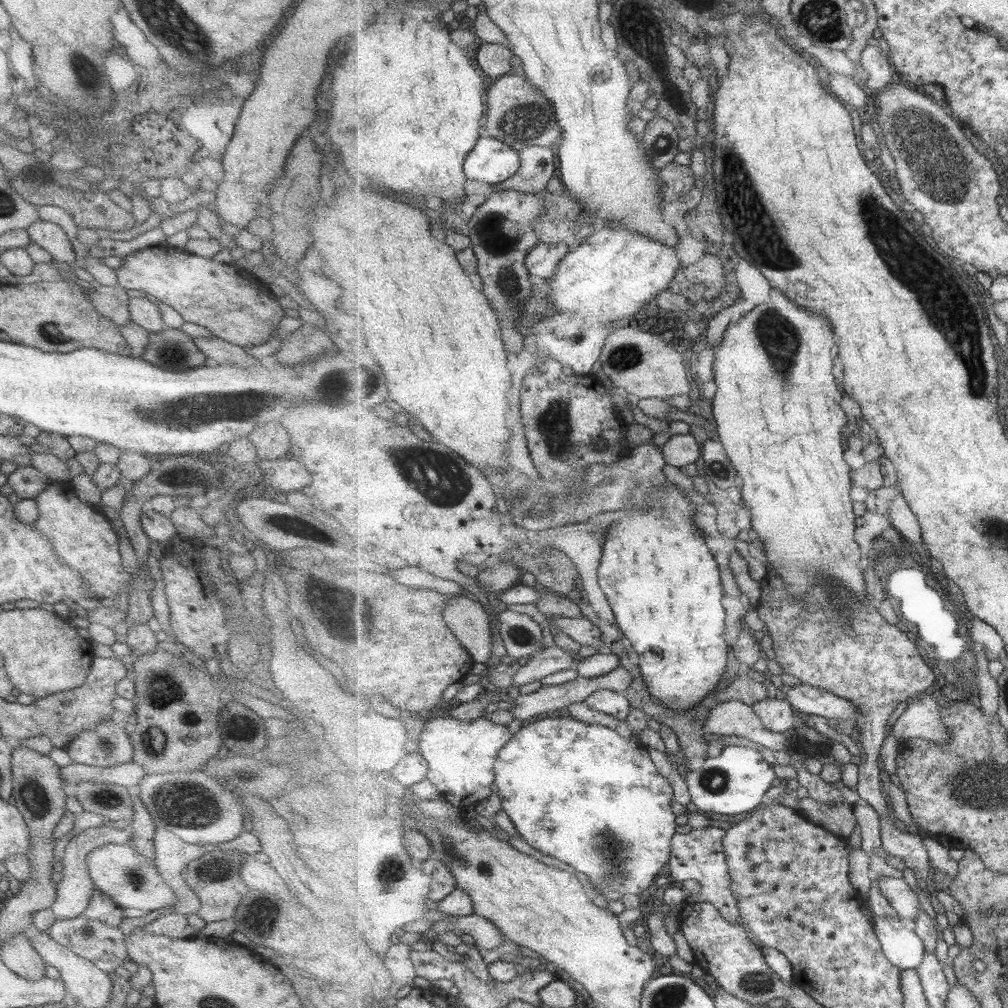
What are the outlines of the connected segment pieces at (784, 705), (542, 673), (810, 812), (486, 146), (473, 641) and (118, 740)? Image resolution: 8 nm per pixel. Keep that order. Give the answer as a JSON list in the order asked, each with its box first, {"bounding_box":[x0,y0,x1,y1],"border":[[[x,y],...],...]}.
[{"bounding_box":[753,695,797,733],"border":[[[779,695],[760,701],[753,705],[753,709],[769,730],[782,733],[789,728],[793,729],[793,725],[797,724],[796,713],[786,698]]]},{"bounding_box":[512,646,575,692],"border":[[[557,646],[540,650],[528,661],[529,665],[521,663],[519,670],[513,676],[512,692],[515,692],[519,686],[537,682],[537,680],[551,676],[555,672],[561,672],[561,670],[571,669],[575,662],[574,654]]]},{"bounding_box":[793,796,857,838],"border":[[[808,796],[801,799],[793,809],[813,824],[829,829],[829,832],[842,838],[847,838],[857,824],[853,805],[845,801],[821,804]]]},{"bounding_box":[463,134,521,186],"border":[[[483,134],[477,141],[477,148],[467,156],[463,170],[467,179],[493,186],[511,178],[520,166],[521,157],[517,150],[489,134]]]},{"bounding_box":[442,595,493,663],"border":[[[451,595],[442,609],[443,621],[476,662],[486,663],[491,657],[493,638],[488,610],[469,595]]]},{"bounding_box":[65,715,133,766],"border":[[[115,715],[106,718],[97,724],[95,728],[80,732],[79,736],[65,748],[72,762],[89,766],[117,766],[118,764],[130,762],[133,754],[130,738],[116,725],[120,717]]]}]

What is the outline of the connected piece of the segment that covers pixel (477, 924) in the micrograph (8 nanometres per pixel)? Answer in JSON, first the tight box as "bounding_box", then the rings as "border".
{"bounding_box":[425,914,506,949],"border":[[[477,914],[435,921],[430,926],[430,930],[425,933],[425,938],[432,940],[432,938],[437,938],[439,934],[449,932],[449,930],[470,935],[475,940],[475,945],[486,949],[496,949],[501,946],[501,942],[506,940],[491,920]]]}

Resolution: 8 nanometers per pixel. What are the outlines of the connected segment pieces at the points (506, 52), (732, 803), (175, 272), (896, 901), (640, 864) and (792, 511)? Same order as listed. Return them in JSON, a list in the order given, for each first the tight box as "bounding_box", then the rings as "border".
[{"bounding_box":[476,43,515,80],"border":[[[479,43],[476,61],[486,75],[499,80],[511,74],[511,58],[515,55],[509,45]]]},{"bounding_box":[686,745,775,816],"border":[[[734,745],[726,746],[721,756],[707,758],[701,769],[690,771],[686,777],[692,794],[693,809],[703,814],[716,812],[727,816],[743,815],[758,808],[775,778],[775,768],[765,761],[759,750]]]},{"bounding_box":[117,245,285,346],"border":[[[170,245],[147,247],[127,252],[122,257],[121,267],[117,270],[118,285],[129,290],[140,290],[154,296],[157,301],[171,306],[183,321],[203,326],[213,337],[237,344],[252,346],[263,344],[272,338],[273,330],[279,330],[277,323],[285,315],[279,293],[256,278],[250,271],[237,268],[233,263],[217,263],[209,258],[195,256]]]},{"bounding_box":[878,876,922,924],"border":[[[878,876],[881,890],[897,911],[898,916],[913,924],[922,911],[919,898],[915,891],[913,892],[913,888],[902,878]]]},{"bounding_box":[496,715,679,902],"border":[[[550,715],[535,719],[525,727],[521,726],[513,738],[500,750],[496,762],[497,794],[501,799],[504,812],[511,818],[519,832],[518,835],[534,849],[585,874],[596,886],[596,892],[592,895],[600,893],[607,902],[610,900],[620,901],[625,894],[640,895],[648,892],[657,877],[665,873],[668,862],[671,861],[673,837],[679,828],[677,816],[673,814],[673,808],[671,808],[671,800],[675,798],[675,791],[672,782],[659,772],[648,749],[639,738],[628,739],[607,725],[585,724],[584,721],[576,720],[571,716],[559,718],[556,715]]]},{"bounding_box":[712,288,871,603],"border":[[[771,288],[770,299],[763,304],[757,305],[749,313],[737,320],[733,328],[727,328],[725,340],[718,344],[715,349],[716,359],[714,367],[715,382],[719,385],[717,394],[712,401],[712,410],[717,428],[718,438],[724,444],[728,457],[732,460],[733,466],[741,476],[742,486],[740,487],[742,500],[746,508],[750,511],[752,525],[752,536],[758,536],[764,542],[765,553],[767,554],[768,569],[777,571],[791,597],[803,599],[809,590],[813,589],[815,579],[839,580],[843,586],[853,590],[853,595],[859,598],[861,603],[871,600],[867,595],[867,580],[863,570],[859,568],[861,564],[861,546],[855,542],[855,530],[857,530],[857,516],[853,512],[854,501],[851,500],[851,490],[853,490],[853,480],[851,464],[845,461],[845,448],[843,448],[843,438],[841,430],[847,424],[847,412],[843,408],[844,393],[837,390],[837,382],[833,376],[833,358],[835,356],[835,346],[837,346],[837,336],[829,319],[824,314],[807,312],[802,306],[795,304],[782,290]]]}]

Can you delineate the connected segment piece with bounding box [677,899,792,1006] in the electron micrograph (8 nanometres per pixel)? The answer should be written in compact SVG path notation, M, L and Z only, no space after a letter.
M694 899L677 920L695 953L695 964L713 976L728 994L763 1006L768 1006L776 998L789 998L792 983L787 984L771 970L762 949L751 942L752 935L743 926L729 922L717 907Z

